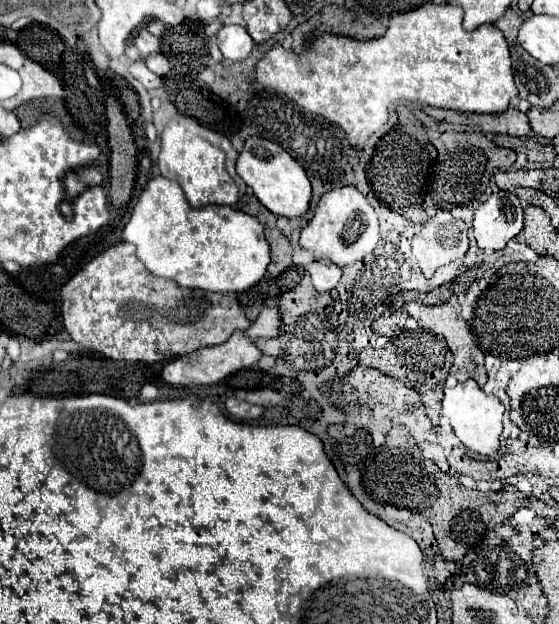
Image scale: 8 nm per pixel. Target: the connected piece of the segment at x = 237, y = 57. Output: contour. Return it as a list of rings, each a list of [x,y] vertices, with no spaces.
[[[224,25],[218,33],[218,49],[228,61],[244,61],[252,53],[254,41],[250,39],[246,27]]]

